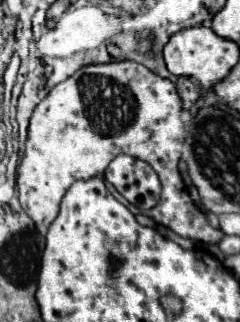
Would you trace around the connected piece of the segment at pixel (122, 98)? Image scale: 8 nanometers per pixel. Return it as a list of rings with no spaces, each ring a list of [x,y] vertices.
[[[124,60],[82,66],[72,78],[54,86],[32,112],[26,150],[16,178],[22,210],[36,226],[48,228],[58,216],[62,196],[76,180],[90,180],[94,176],[104,178],[104,170],[112,158],[128,154],[148,162],[160,178],[160,200],[146,212],[150,218],[182,238],[206,244],[220,242],[224,232],[214,230],[188,192],[184,192],[186,188],[178,172],[184,144],[180,114],[182,100],[176,94],[176,86],[138,62]]]

